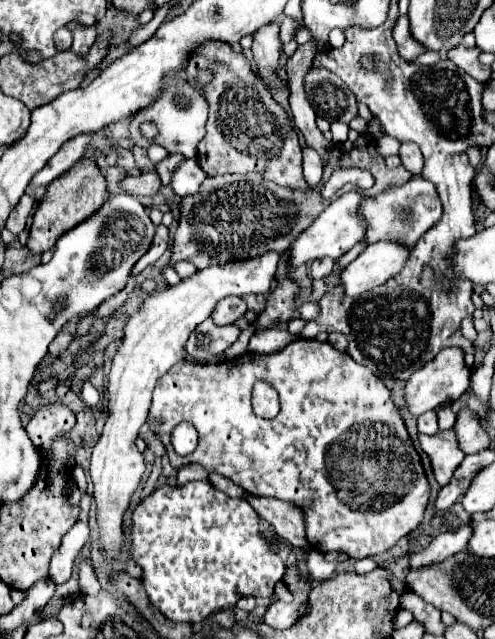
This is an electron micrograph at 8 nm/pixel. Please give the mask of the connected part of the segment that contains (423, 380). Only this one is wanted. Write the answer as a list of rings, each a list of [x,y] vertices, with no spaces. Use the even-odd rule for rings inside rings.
[[[443,348],[425,368],[419,368],[413,372],[405,384],[405,402],[413,418],[419,418],[421,414],[435,410],[441,404],[455,402],[463,392],[469,390],[469,368],[465,368],[465,360],[459,352],[459,348]]]

